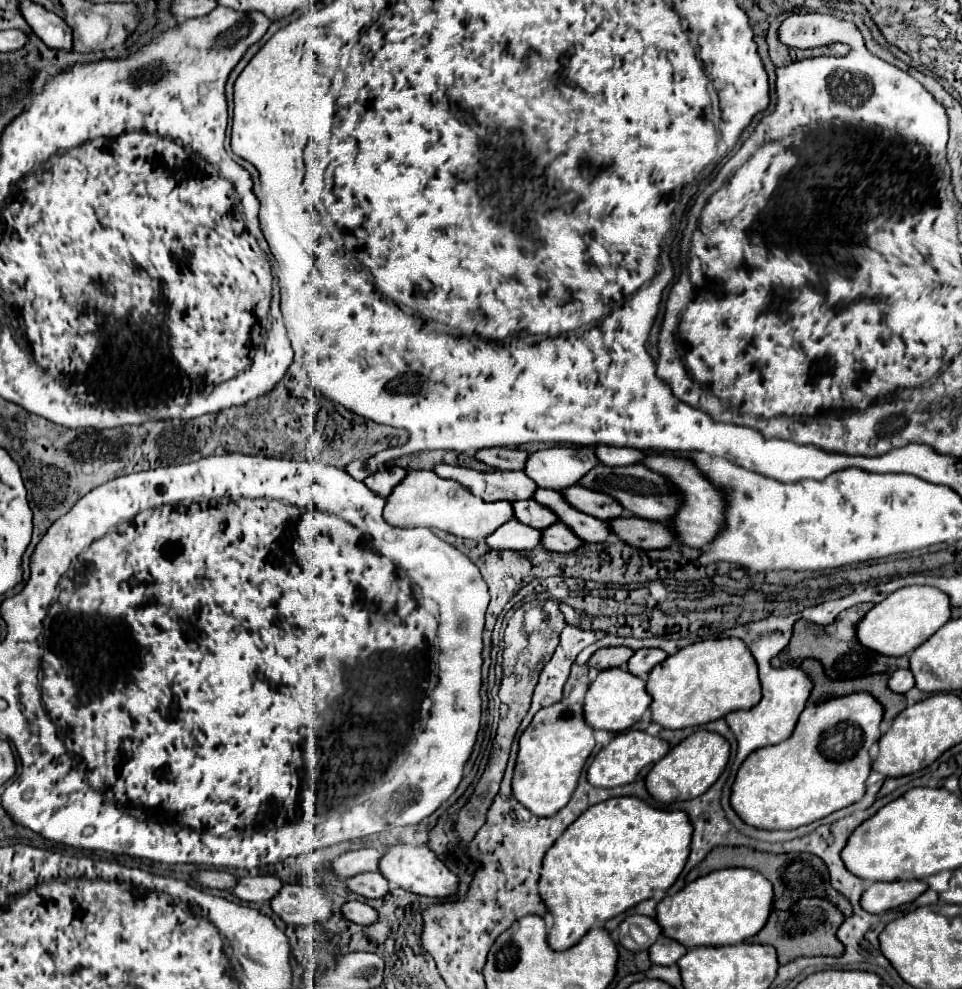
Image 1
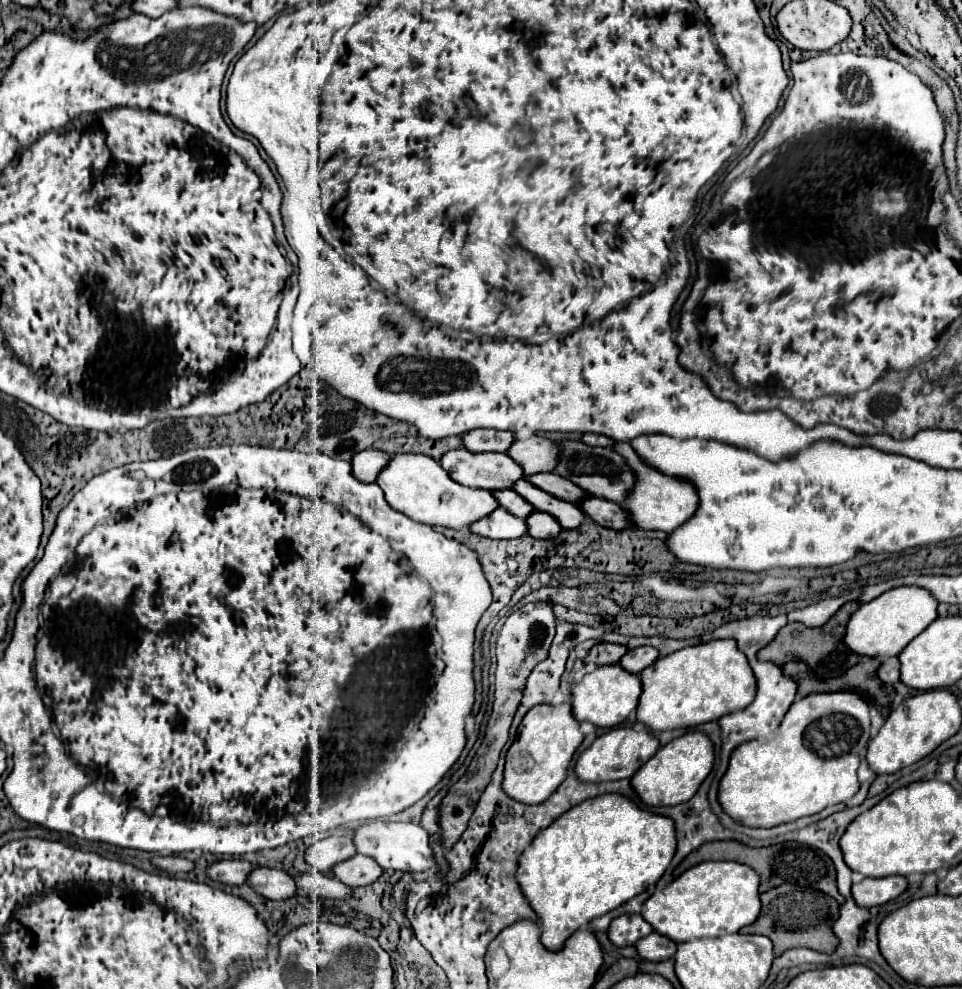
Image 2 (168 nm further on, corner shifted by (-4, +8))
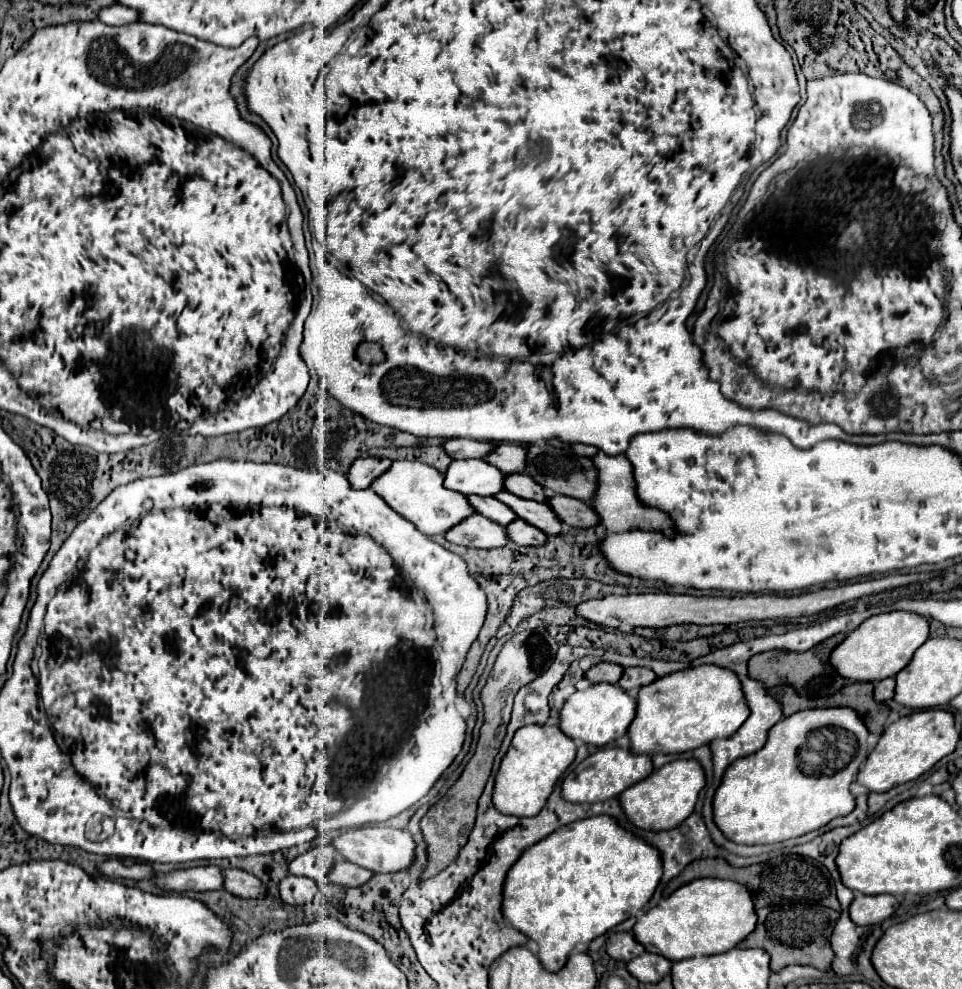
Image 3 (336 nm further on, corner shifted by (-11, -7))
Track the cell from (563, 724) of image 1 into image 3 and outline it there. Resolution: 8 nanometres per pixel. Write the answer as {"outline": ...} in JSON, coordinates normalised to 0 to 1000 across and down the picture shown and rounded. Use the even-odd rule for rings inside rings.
{"outline":[[[554,732],[554,734],[540,736],[515,783],[515,795],[512,795],[515,817],[523,823],[556,825],[567,815],[581,785],[596,770],[598,760],[600,758],[598,758],[596,748],[589,746],[581,738],[581,734]]]}

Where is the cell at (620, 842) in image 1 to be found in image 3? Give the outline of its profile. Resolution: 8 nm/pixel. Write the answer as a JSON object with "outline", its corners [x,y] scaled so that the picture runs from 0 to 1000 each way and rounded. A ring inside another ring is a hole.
{"outline":[[[616,825],[589,833],[544,859],[525,886],[523,926],[558,952],[564,979],[581,983],[600,954],[612,954],[666,920],[685,890],[683,857],[648,839],[635,825]]]}

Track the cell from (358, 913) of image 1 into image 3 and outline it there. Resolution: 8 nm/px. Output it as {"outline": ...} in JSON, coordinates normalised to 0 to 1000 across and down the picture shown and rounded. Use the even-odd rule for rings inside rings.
{"outline":[[[300,884],[290,892],[290,906],[296,914],[319,914],[327,912],[330,906],[334,910],[334,900],[323,888],[311,888]]]}

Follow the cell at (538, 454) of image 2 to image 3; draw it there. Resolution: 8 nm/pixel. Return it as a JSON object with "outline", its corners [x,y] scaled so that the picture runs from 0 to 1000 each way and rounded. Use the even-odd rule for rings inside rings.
{"outline":[[[519,449],[510,455],[510,461],[504,463],[504,467],[508,467],[510,471],[519,473],[523,479],[529,477],[546,477],[546,455],[544,451],[537,449]],[[523,469],[531,469],[531,471],[523,471]]]}

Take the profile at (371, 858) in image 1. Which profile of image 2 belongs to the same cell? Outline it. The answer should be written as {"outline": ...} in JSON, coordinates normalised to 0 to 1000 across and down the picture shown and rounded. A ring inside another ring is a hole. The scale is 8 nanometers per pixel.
{"outline":[[[366,840],[356,846],[339,846],[318,858],[318,871],[333,883],[343,883],[347,875],[362,871],[370,865]]]}

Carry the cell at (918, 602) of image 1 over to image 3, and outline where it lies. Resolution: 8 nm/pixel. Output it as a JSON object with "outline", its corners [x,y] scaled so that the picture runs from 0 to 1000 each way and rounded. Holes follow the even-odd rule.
{"outline":[[[922,619],[899,627],[880,645],[870,651],[862,661],[862,671],[874,686],[889,690],[914,690],[930,684],[945,671],[955,651],[966,645],[966,631],[949,619]]]}

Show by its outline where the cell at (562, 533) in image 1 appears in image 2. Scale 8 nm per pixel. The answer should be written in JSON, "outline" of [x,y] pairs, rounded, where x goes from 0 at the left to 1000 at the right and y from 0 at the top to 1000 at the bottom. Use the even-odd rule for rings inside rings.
{"outline":[[[555,517],[547,525],[547,529],[549,529],[549,541],[553,541],[555,545],[574,545],[580,543],[584,537],[584,531],[563,517]]]}

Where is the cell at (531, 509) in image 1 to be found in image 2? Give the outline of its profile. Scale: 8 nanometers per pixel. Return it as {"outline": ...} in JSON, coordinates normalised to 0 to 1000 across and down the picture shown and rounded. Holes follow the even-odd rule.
{"outline":[[[524,494],[524,496],[516,496],[514,498],[516,507],[526,513],[532,521],[549,525],[549,519],[555,519],[557,515],[553,511],[549,511],[549,507],[545,507],[545,503],[541,503],[538,498],[534,498],[532,494]]]}

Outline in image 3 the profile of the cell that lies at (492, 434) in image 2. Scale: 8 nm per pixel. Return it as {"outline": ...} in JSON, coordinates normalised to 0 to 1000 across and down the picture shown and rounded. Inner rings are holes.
{"outline":[[[465,445],[460,449],[460,455],[471,465],[504,463],[510,457],[510,453],[512,453],[512,449],[508,449],[508,447],[496,447],[496,445]]]}

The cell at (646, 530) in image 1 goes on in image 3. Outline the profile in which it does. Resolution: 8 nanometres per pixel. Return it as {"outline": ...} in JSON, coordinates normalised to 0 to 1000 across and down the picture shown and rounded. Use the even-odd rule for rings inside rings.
{"outline":[[[571,502],[569,512],[589,532],[612,534],[612,532],[623,530],[623,524],[621,524],[619,516],[612,510],[604,508],[604,506],[598,506],[598,504],[591,504],[591,502]]]}

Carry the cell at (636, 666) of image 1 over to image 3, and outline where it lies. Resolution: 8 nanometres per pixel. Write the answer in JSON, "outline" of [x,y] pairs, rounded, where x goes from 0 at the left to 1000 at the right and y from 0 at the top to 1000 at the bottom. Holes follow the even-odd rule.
{"outline":[[[650,675],[648,684],[646,684],[646,688],[643,688],[643,694],[646,694],[650,700],[654,700],[654,704],[660,706],[662,700],[664,700],[664,696],[677,692],[681,686],[683,686],[681,679],[675,677],[675,675]]]}

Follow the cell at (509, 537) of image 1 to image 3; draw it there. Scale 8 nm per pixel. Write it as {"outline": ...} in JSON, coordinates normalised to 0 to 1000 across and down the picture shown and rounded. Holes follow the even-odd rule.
{"outline":[[[498,520],[485,522],[485,526],[473,530],[473,534],[463,540],[463,544],[471,550],[490,554],[519,554],[529,548],[527,538],[521,530]]]}

